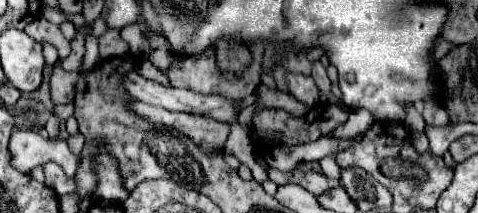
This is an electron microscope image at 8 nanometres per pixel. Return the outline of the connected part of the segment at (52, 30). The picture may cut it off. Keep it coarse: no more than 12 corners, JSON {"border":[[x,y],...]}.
{"border":[[46,19],[26,25],[26,35],[38,43],[50,43],[58,57],[70,55],[70,41],[58,25]]}

